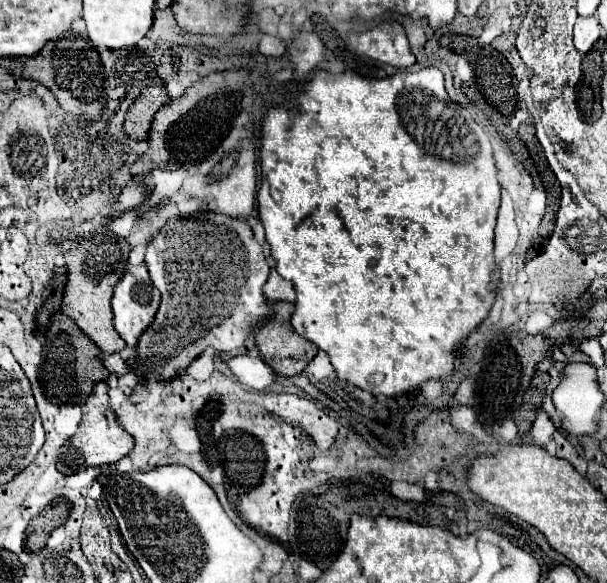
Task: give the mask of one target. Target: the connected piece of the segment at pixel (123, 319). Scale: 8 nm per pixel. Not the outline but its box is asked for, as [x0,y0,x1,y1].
[112,265,160,349]

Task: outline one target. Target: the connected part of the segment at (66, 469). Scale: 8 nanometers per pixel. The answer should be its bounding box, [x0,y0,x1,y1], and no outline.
[56,381,134,475]

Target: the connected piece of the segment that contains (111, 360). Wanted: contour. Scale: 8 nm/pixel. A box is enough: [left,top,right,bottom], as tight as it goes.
[102,353,128,375]

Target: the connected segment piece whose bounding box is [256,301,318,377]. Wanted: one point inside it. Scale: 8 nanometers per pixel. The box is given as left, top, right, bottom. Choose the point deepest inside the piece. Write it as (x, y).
(281, 347)

